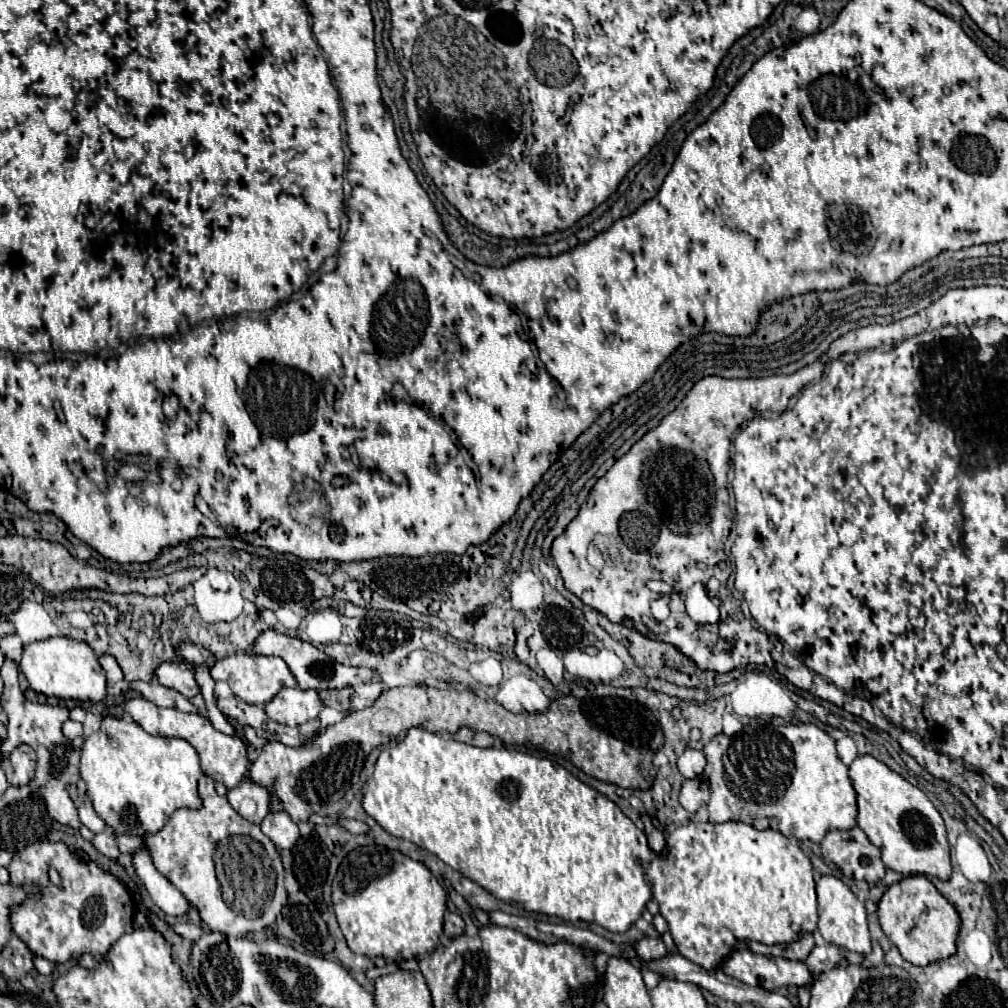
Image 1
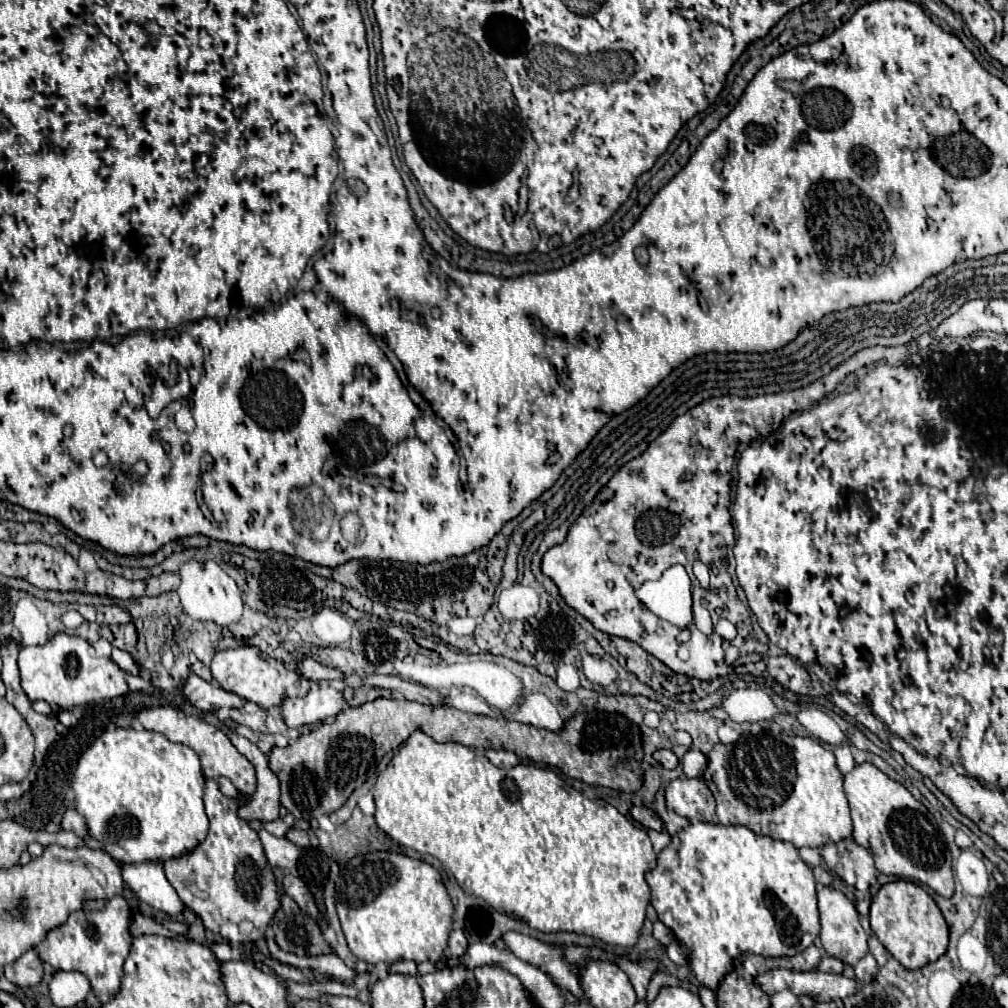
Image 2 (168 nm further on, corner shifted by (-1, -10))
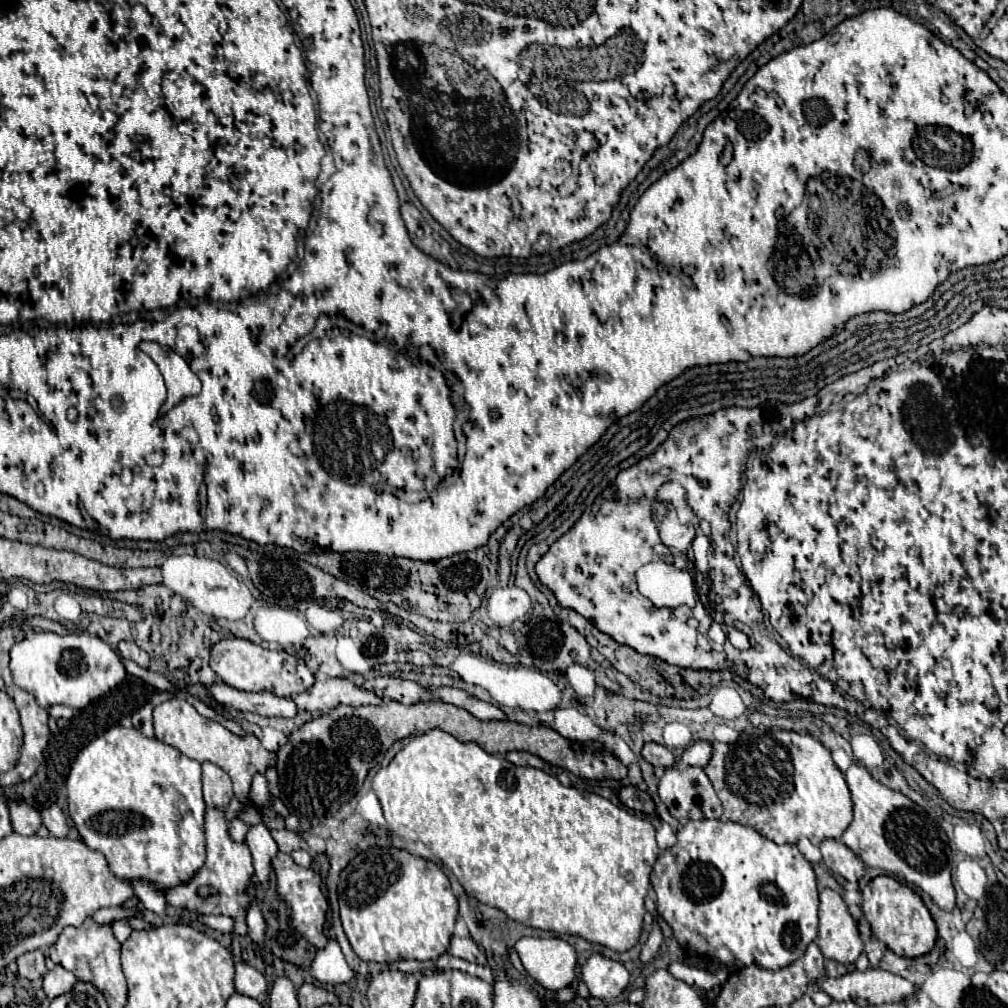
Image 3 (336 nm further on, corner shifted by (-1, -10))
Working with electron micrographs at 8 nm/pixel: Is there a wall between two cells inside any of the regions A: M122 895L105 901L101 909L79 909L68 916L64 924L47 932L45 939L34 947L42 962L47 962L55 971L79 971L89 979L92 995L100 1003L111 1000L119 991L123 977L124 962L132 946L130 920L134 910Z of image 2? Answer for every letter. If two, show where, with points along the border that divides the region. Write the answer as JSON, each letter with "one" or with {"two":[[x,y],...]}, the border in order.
{"A":"one"}

